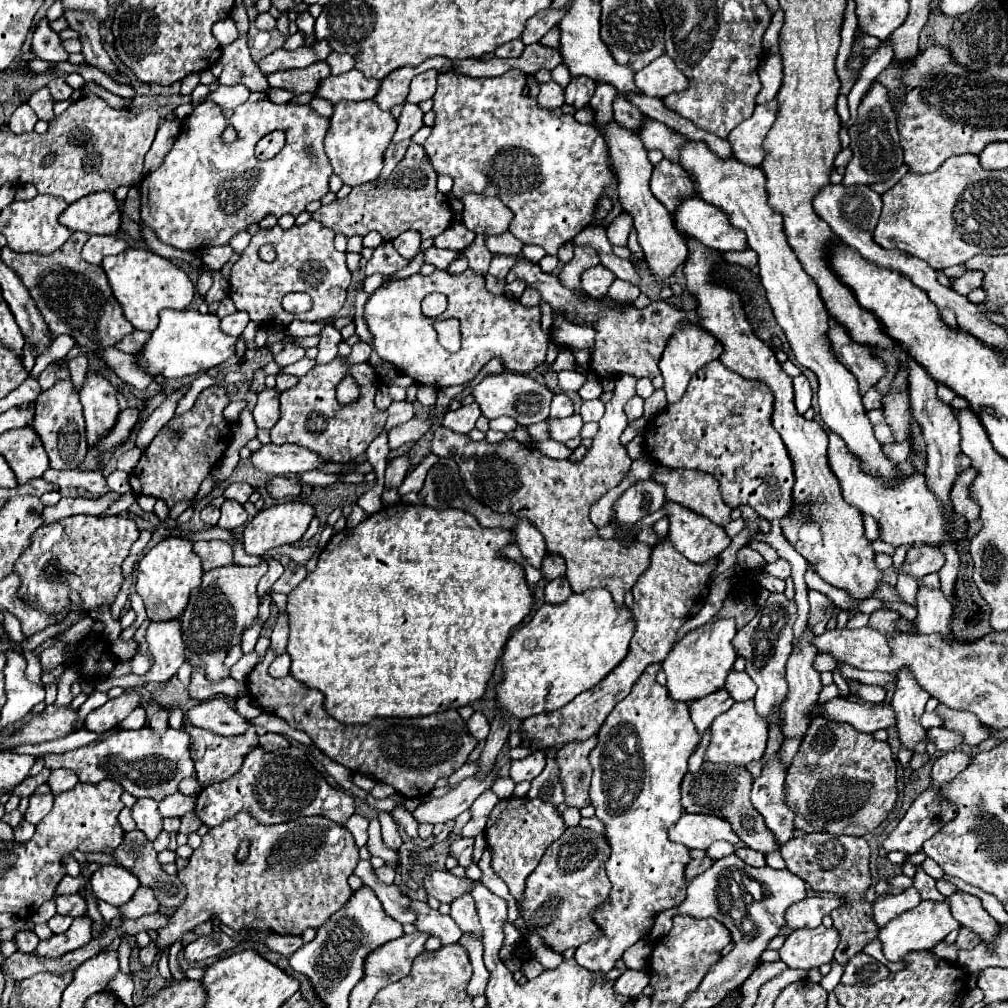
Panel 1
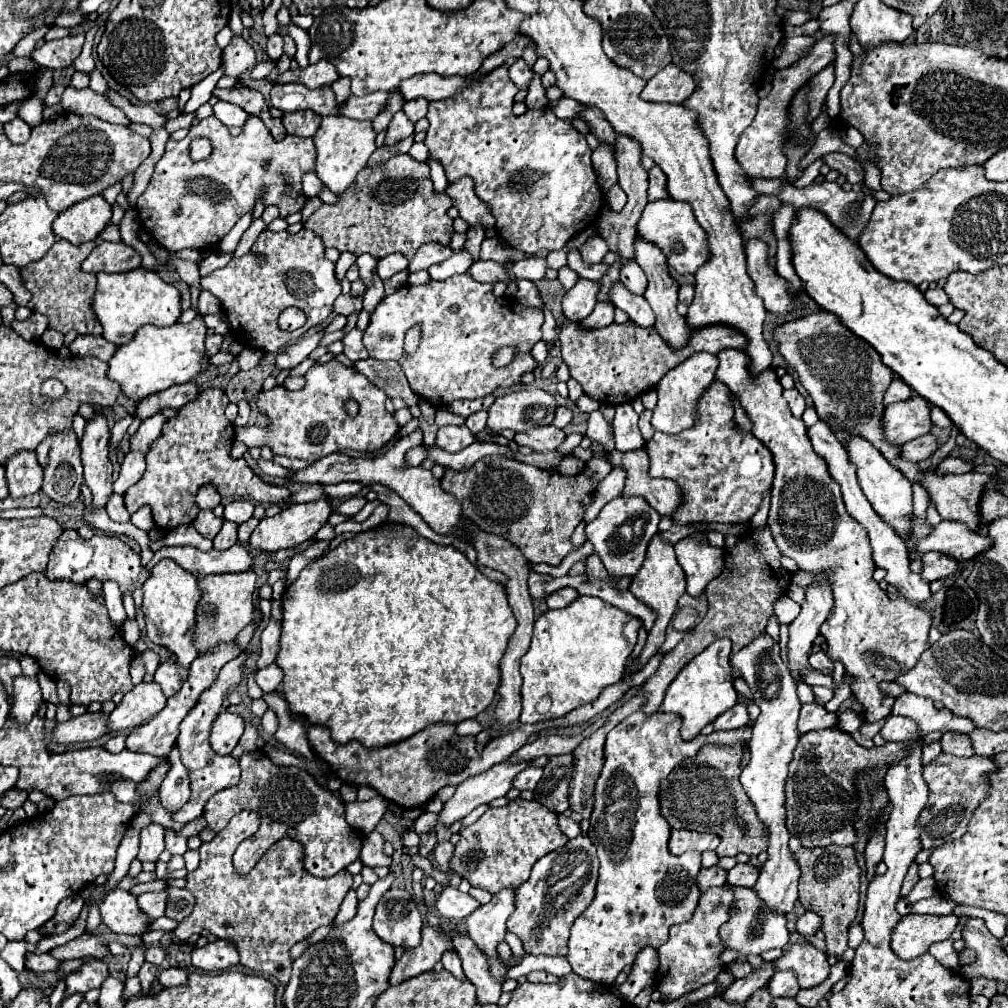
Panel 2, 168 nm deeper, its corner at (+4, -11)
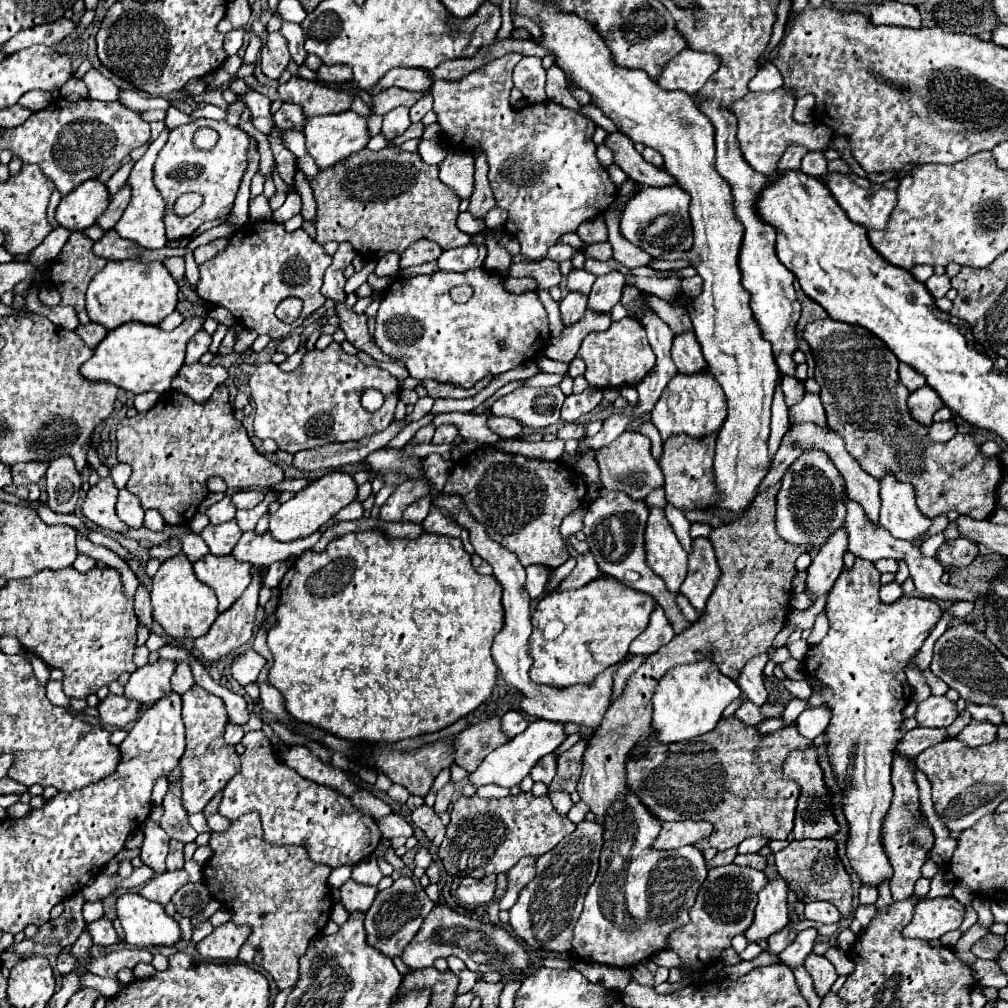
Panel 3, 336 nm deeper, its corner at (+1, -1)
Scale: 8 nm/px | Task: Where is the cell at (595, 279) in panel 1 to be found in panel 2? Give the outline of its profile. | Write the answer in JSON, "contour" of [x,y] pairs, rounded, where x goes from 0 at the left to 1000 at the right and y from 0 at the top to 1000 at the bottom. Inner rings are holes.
{"contour":[[[574,276],[568,286],[564,286],[559,294],[559,312],[564,317],[580,317],[592,302],[590,294],[594,292],[594,280],[592,278],[582,278]]]}

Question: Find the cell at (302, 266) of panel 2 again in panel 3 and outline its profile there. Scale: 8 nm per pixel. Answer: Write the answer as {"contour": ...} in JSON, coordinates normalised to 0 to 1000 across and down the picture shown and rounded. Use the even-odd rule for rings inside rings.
{"contour":[[[246,220],[230,232],[228,244],[224,244],[220,252],[198,262],[194,290],[200,298],[226,306],[242,325],[266,331],[270,337],[280,337],[323,300],[317,286],[327,260],[329,256],[321,250],[321,246],[300,226],[284,230],[276,220]],[[286,294],[294,294],[302,300],[298,315],[290,321],[278,319],[272,312],[274,304]]]}

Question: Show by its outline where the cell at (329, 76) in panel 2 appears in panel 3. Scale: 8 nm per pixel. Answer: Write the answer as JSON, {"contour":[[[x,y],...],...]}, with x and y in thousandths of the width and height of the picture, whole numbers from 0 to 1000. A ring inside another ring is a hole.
{"contour":[[[317,65],[315,69],[315,77],[321,81],[333,81],[333,83],[341,83],[341,81],[349,81],[349,69],[347,65]]]}

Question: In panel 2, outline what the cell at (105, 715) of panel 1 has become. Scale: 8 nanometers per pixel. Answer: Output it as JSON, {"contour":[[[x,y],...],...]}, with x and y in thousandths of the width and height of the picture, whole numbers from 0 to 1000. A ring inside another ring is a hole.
{"contour":[[[140,677],[130,687],[122,690],[122,694],[114,700],[114,704],[108,708],[106,724],[108,726],[120,726],[120,724],[132,724],[146,714],[150,714],[160,702],[164,700],[164,690],[154,677]]]}

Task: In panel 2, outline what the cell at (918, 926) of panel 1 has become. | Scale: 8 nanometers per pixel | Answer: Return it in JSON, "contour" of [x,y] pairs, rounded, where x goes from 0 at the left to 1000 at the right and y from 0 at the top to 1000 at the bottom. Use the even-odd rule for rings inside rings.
{"contour":[[[900,907],[892,913],[884,927],[884,942],[894,952],[904,952],[920,944],[926,935],[939,933],[949,921],[951,911],[947,907]]]}

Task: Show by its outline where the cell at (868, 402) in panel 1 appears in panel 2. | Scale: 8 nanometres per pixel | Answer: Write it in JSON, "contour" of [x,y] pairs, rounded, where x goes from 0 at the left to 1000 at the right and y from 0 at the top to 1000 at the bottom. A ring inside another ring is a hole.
{"contour":[[[886,377],[884,383],[880,385],[878,393],[876,393],[876,401],[886,401],[886,399],[894,399],[894,397],[902,397],[904,395],[904,385],[896,379],[896,377]]]}

